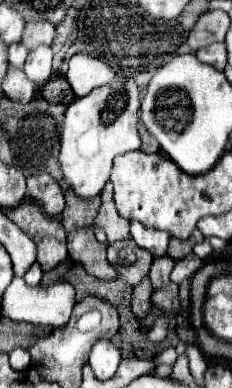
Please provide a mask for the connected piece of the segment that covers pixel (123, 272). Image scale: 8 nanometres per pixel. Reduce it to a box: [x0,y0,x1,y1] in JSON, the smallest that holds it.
[107,238,153,286]

